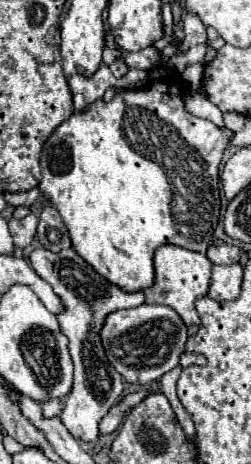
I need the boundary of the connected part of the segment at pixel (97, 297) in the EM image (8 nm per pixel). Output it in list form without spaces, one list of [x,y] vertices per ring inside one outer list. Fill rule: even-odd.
[[[35,248],[29,256],[29,262],[31,262],[33,270],[53,286],[53,290],[61,296],[61,300],[65,304],[63,314],[59,314],[57,318],[59,318],[63,332],[69,338],[69,352],[71,352],[73,364],[75,364],[75,380],[73,380],[71,394],[65,398],[65,408],[61,412],[61,420],[75,438],[93,442],[99,438],[101,418],[121,398],[121,390],[123,390],[123,378],[107,362],[105,350],[99,340],[103,320],[113,310],[135,308],[137,304],[143,304],[145,294],[143,292],[129,294],[129,292],[123,292],[121,288],[117,288],[115,284],[107,282],[73,248],[61,250],[59,254],[53,254],[45,248]]]

